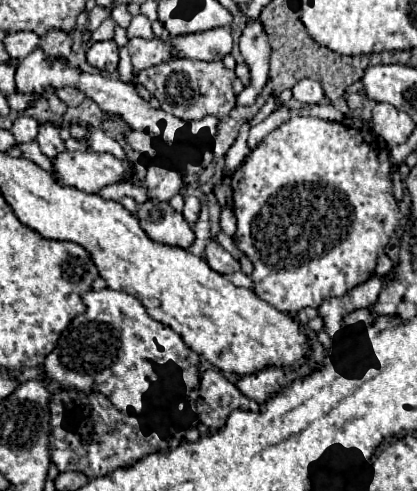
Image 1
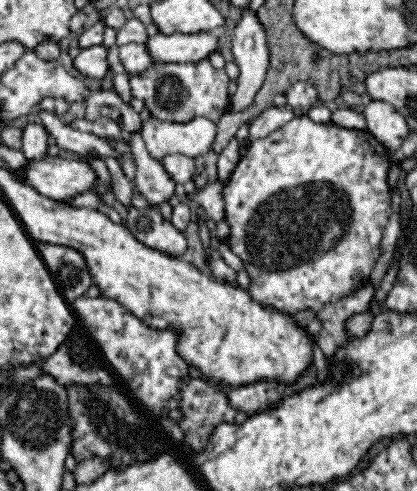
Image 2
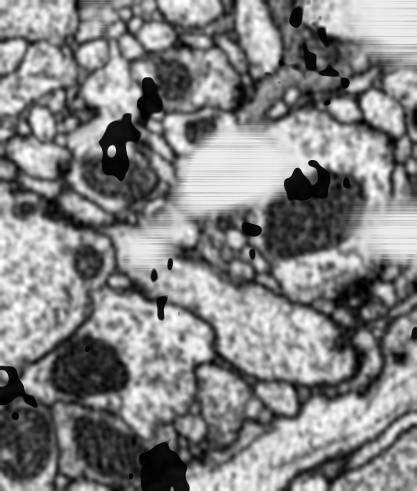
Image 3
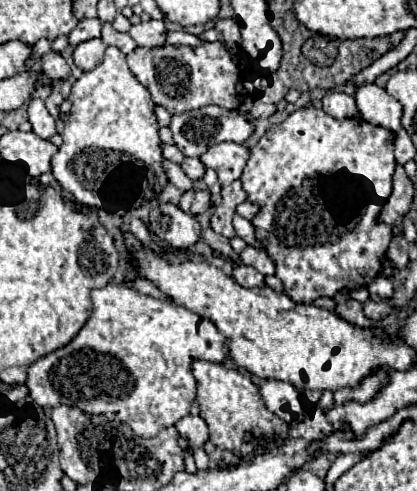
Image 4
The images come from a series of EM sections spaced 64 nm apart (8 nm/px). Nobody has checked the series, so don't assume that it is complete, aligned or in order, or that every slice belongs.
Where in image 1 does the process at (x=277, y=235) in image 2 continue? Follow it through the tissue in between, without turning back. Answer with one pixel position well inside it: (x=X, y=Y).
(x=314, y=205)

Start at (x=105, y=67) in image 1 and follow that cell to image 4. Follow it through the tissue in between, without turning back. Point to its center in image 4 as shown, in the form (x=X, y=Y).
(x=89, y=54)

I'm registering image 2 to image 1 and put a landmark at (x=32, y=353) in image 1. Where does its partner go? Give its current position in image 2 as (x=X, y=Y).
(x=43, y=345)

